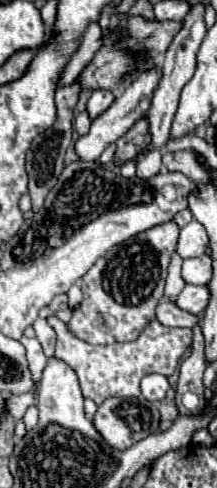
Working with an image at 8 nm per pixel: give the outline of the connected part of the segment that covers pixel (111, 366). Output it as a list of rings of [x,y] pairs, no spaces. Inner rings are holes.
[[[48,316],[46,320],[58,336],[56,358],[66,362],[78,374],[82,396],[94,400],[96,404],[102,404],[106,398],[112,398],[112,396],[122,396],[122,398],[138,396],[140,380],[146,374],[156,372],[162,376],[170,376],[178,368],[184,352],[192,344],[192,330],[190,328],[168,328],[168,326],[162,326],[160,322],[150,322],[140,332],[140,336],[132,342],[94,346],[84,340],[78,340],[66,328],[66,322],[62,322],[60,318]]]

